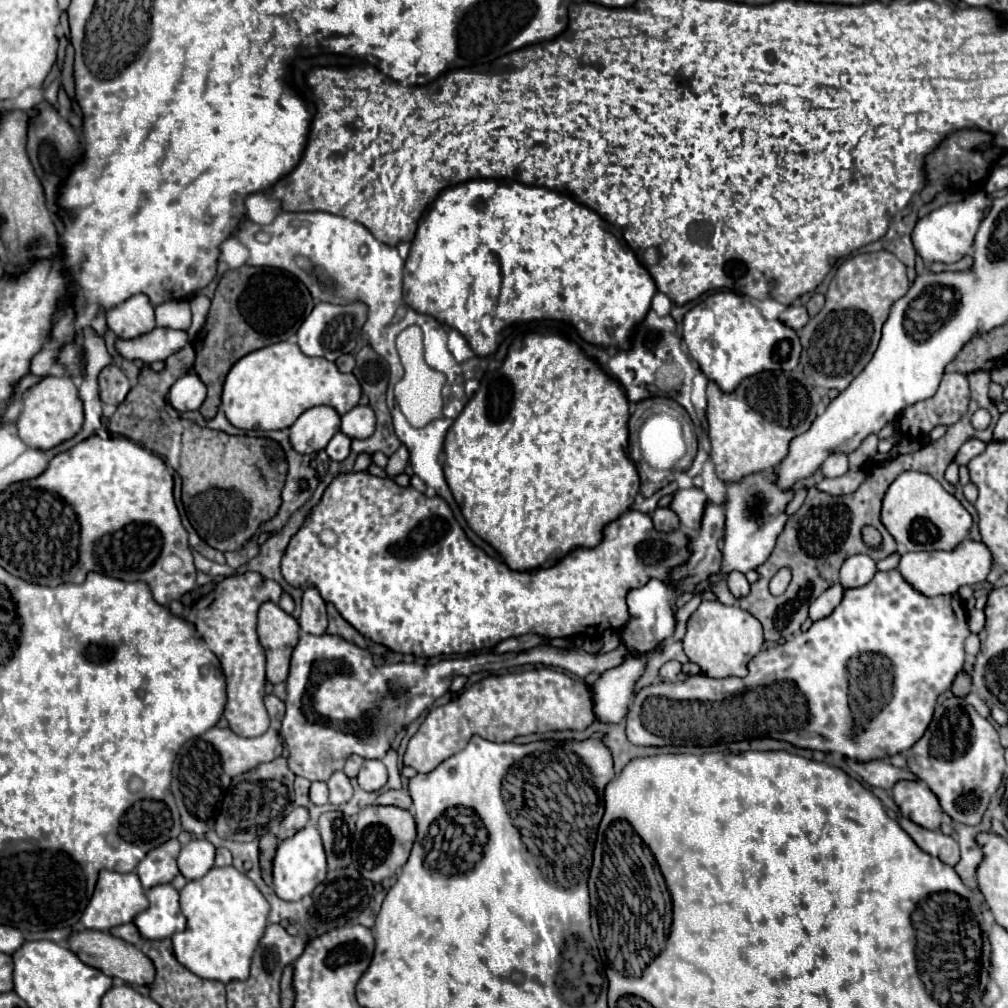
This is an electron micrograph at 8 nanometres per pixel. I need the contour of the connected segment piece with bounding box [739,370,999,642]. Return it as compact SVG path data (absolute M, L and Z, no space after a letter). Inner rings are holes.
M979 370L979 372L971 372L967 374L969 380L969 390L971 390L971 402L969 402L969 410L961 416L961 420L957 420L955 424L951 424L947 428L947 434L935 442L929 442L927 446L919 448L915 454L907 454L907 456L897 456L893 460L889 460L887 464L879 466L875 464L869 472L867 478L861 482L861 486L849 494L849 496L823 496L823 492L817 490L809 490L803 506L789 516L785 530L781 532L775 550L771 552L771 556L757 566L755 570L759 572L759 580L755 584L751 584L751 594L745 596L743 600L739 600L739 606L743 610L747 610L749 614L753 614L761 626L763 626L763 636L767 642L781 642L787 640L791 634L799 632L801 624L807 620L807 610L809 604L823 592L827 590L831 584L837 582L839 576L839 568L845 562L845 558L853 556L853 554L867 554L871 556L875 562L889 556L891 552L897 550L897 544L893 540L893 536L883 528L881 520L879 520L879 508L881 508L881 500L883 500L883 492L887 490L887 486L891 484L891 480L895 480L895 476L899 476L905 470L919 470L919 472L927 472L931 474L937 482L941 482L941 486L947 492L955 492L955 486L951 486L945 478L943 472L949 466L949 462L953 462L957 450L961 448L961 444L969 438L979 438L983 442L991 442L993 440L993 428L999 420L999 412L995 408L995 404L991 402L991 398L987 396L987 388L991 382L991 374L987 370ZM977 408L987 408L993 416L993 422L987 430L975 430L969 424L969 416L977 410ZM865 526L873 526L881 532L883 540L879 548L871 548L865 544L863 540L863 528ZM781 568L791 568L791 582L789 588L785 590L785 594L781 596L771 596L769 592L769 580L781 570Z

